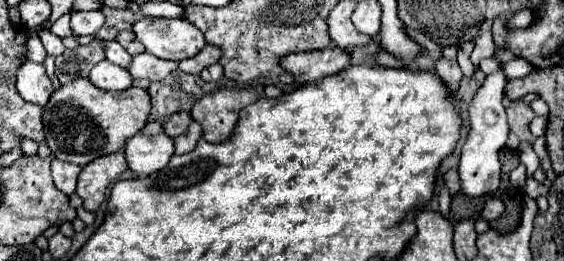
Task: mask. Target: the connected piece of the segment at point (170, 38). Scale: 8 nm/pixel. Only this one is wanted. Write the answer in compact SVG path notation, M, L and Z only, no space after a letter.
M139 16L133 32L149 54L175 62L195 56L207 44L201 30L185 18Z

